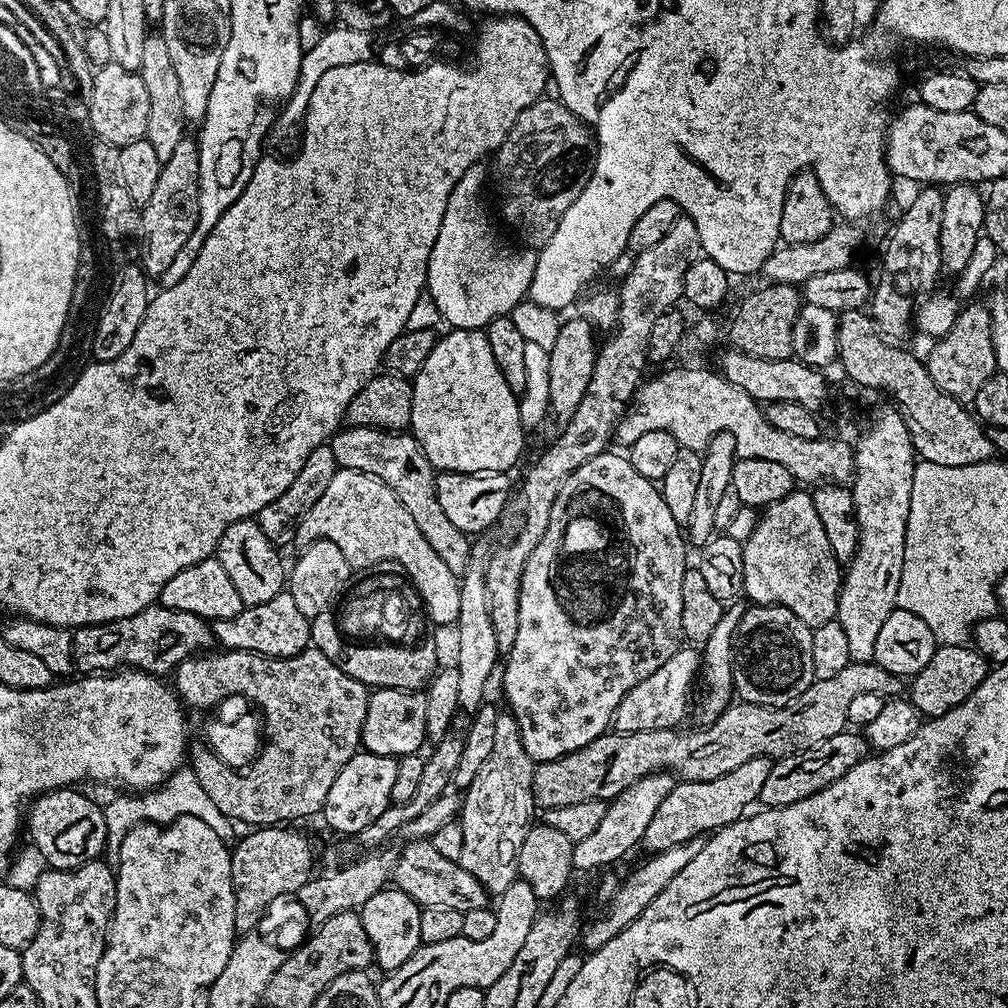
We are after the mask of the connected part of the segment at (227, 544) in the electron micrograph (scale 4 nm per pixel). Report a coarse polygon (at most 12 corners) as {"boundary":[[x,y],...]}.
{"boundary":[[255,519],[226,529],[214,556],[244,607],[286,588],[281,549]]}

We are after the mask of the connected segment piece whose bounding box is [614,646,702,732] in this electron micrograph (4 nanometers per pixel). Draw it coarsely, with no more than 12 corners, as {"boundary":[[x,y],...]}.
{"boundary":[[701,653],[666,658],[622,698],[615,731],[683,725]]}

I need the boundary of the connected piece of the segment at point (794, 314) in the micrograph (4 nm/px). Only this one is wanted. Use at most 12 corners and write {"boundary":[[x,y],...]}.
{"boundary":[[769,283],[740,304],[728,340],[790,360],[802,292]]}

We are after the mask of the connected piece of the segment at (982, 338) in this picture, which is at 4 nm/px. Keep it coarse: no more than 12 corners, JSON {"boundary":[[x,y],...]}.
{"boundary":[[965,303],[926,355],[934,386],[975,401],[997,375],[992,309]]}

